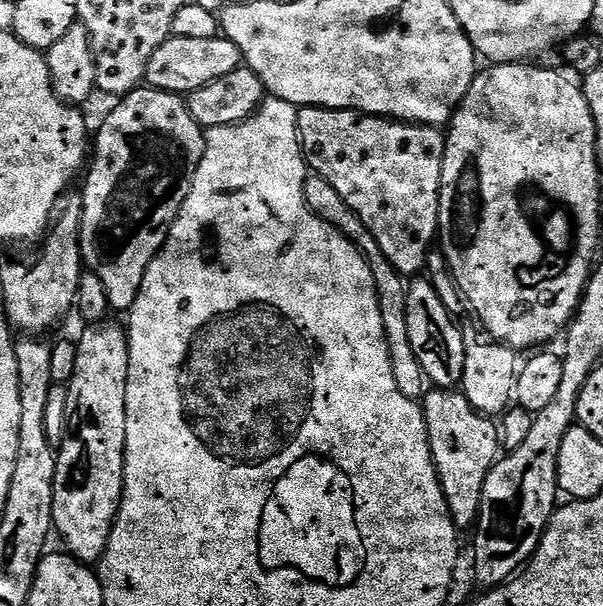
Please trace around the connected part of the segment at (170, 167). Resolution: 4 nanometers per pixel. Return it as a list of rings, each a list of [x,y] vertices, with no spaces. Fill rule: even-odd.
[[[139,86],[115,104],[118,105],[98,128],[98,141],[92,144],[92,163],[85,173],[86,189],[80,193],[82,262],[100,278],[111,309],[126,314],[136,302],[144,274],[148,274],[148,266],[164,246],[184,206],[184,198],[192,190],[192,178],[196,178],[200,158],[204,158],[206,137],[203,128],[192,118],[185,99],[173,92]]]

